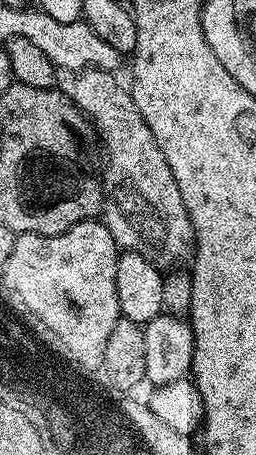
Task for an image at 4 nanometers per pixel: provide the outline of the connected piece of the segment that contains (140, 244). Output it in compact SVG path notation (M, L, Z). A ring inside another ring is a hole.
M87 67L85 71L73 76L74 84L68 88L68 94L74 104L86 114L86 118L94 127L101 150L104 152L104 170L101 172L102 200L101 222L112 233L122 251L135 251L143 255L149 263L159 269L174 267L191 258L196 246L192 221L188 217L188 209L184 209L184 197L180 197L180 185L176 185L176 177L172 177L172 169L168 169L168 161L164 153L160 153L160 145L156 145L156 137L152 137L152 129L140 117L136 109L136 101L132 101L129 86L118 80L113 71L101 71L95 67Z

